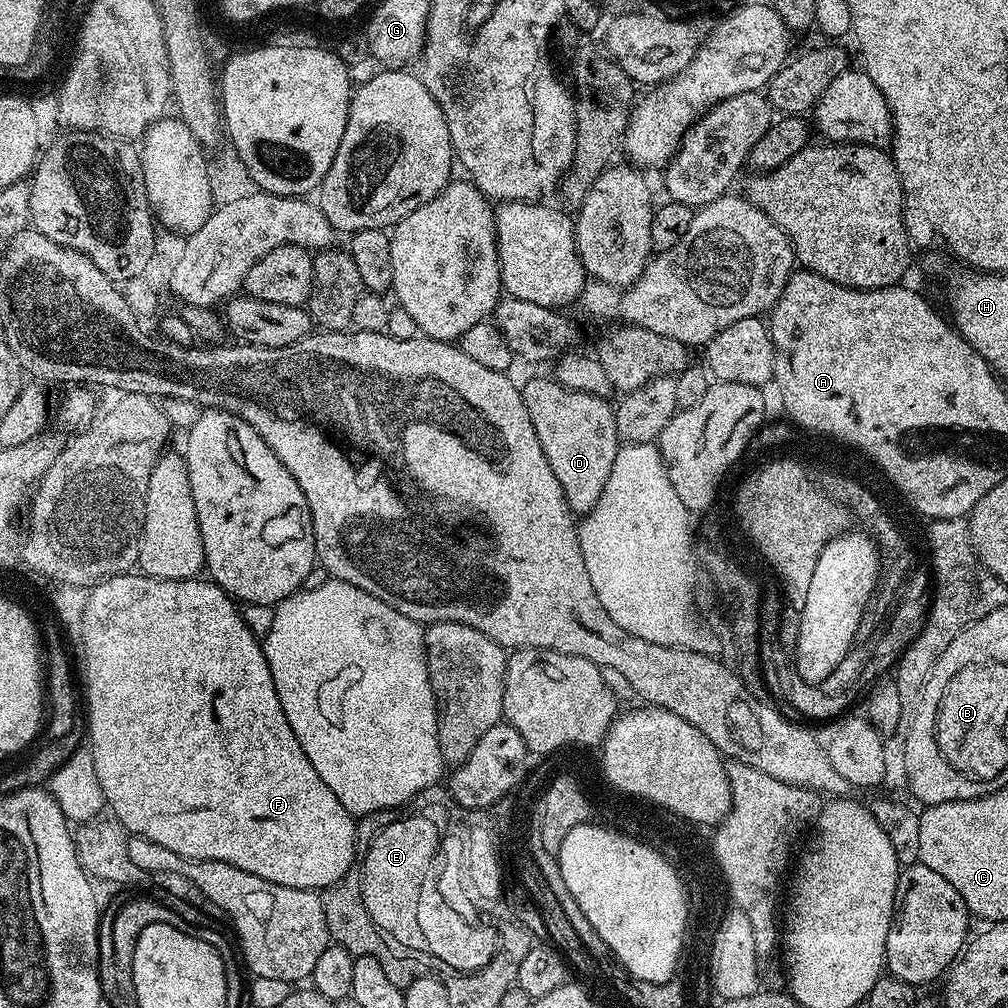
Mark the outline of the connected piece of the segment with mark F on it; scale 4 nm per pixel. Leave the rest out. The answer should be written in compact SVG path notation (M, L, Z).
M125 574L111 576L104 580L100 592L92 596L92 608L88 608L86 620L86 632L82 636L84 642L84 692L88 695L88 726L86 725L86 740L94 754L94 770L98 770L98 783L102 785L104 803L110 809L120 827L133 836L141 836L150 842L158 842L158 846L166 846L166 850L174 850L183 859L190 860L217 860L226 862L230 866L238 866L238 870L246 870L250 874L258 874L258 878L266 878L266 882L274 882L278 886L290 886L291 888L310 888L323 890L329 888L334 882L338 882L347 872L353 871L355 862L358 860L358 845L356 842L356 820L352 813L334 798L334 790L318 778L318 770L310 766L310 758L302 754L302 746L298 746L298 738L294 738L294 730L290 730L290 722L286 722L286 714L282 710L282 702L278 702L278 694L274 690L274 678L270 678L270 666L264 657L264 649L261 641L246 626L241 609L234 603L233 597L229 596L224 589L220 588L208 578L195 578L189 580L161 580L143 574Z

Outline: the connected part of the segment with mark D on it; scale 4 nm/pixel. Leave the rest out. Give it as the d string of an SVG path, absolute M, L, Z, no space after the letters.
M536 376L522 384L524 405L530 414L530 422L534 422L534 434L538 434L538 442L542 442L542 454L546 454L546 462L550 462L550 470L554 470L554 478L558 478L558 486L562 486L568 509L573 514L587 514L598 502L602 490L606 486L606 478L610 478L610 466L614 466L616 449L622 441L616 435L616 409L605 397L595 396L589 392L579 392L573 388L563 388L555 379Z

